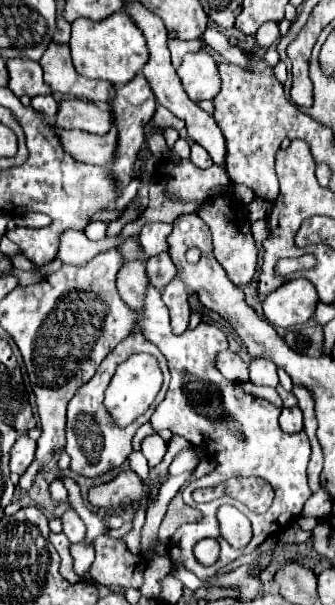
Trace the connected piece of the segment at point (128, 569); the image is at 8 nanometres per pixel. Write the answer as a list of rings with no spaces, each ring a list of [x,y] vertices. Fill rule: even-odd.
[[[92,540],[96,560],[90,568],[90,578],[100,586],[140,588],[144,582],[146,560],[128,552],[122,540]]]

